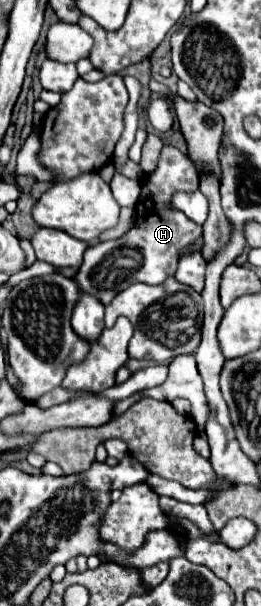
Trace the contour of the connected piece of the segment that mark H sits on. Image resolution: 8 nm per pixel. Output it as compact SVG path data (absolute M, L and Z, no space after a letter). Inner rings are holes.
M163 146L157 170L141 180L141 196L135 206L135 226L117 240L99 242L85 250L83 264L75 276L79 288L97 296L103 304L109 304L131 284L161 284L173 276L181 252L201 236L201 226L189 220L183 212L169 208L169 200L175 192L195 192L197 180L199 178L193 164L189 164L189 158L173 146Z

